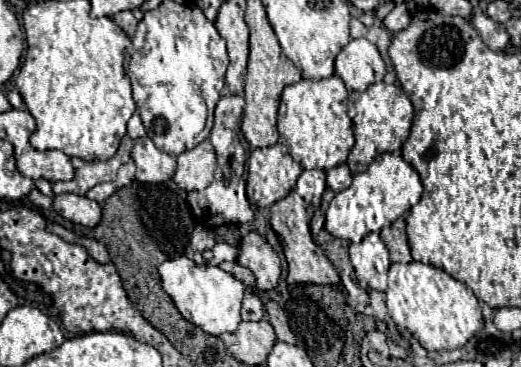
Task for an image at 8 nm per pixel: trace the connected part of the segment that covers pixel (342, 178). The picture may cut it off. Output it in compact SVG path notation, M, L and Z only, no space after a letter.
M348 164L334 166L326 172L326 186L334 192L342 192L352 184L352 174L348 170Z

